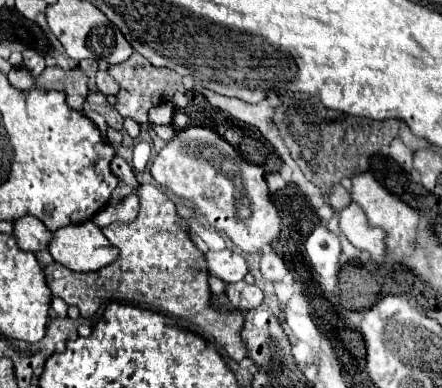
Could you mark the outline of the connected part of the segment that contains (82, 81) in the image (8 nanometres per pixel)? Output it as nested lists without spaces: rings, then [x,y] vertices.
[[[49,66],[39,78],[35,78],[37,88],[61,90],[67,94],[67,104],[73,110],[83,110],[87,98],[87,76],[81,70],[63,70],[59,66]]]

